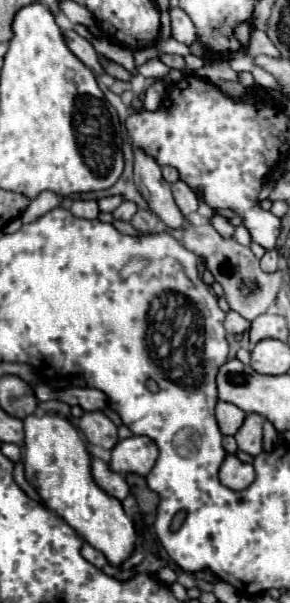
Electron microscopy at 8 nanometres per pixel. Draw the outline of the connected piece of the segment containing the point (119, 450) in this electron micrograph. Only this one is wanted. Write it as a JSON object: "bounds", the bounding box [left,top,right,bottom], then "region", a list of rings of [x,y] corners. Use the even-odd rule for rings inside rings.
{"bounds":[109,437,157,475],"region":[[[127,437],[111,449],[109,469],[115,473],[147,475],[157,461],[157,445],[149,437]]]}

